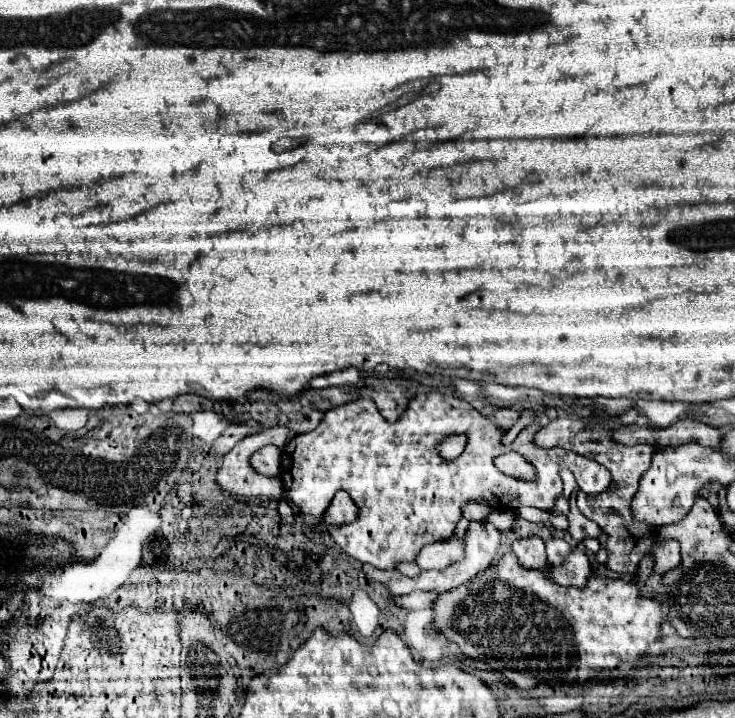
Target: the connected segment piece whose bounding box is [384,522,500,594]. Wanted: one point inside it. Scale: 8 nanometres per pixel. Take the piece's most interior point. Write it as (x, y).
(482, 541)

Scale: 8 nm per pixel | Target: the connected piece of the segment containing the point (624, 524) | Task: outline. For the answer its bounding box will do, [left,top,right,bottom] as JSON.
[534,412,681,576]

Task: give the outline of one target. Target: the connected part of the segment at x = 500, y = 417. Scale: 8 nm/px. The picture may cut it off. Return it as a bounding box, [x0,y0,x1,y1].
[496,408,520,430]

